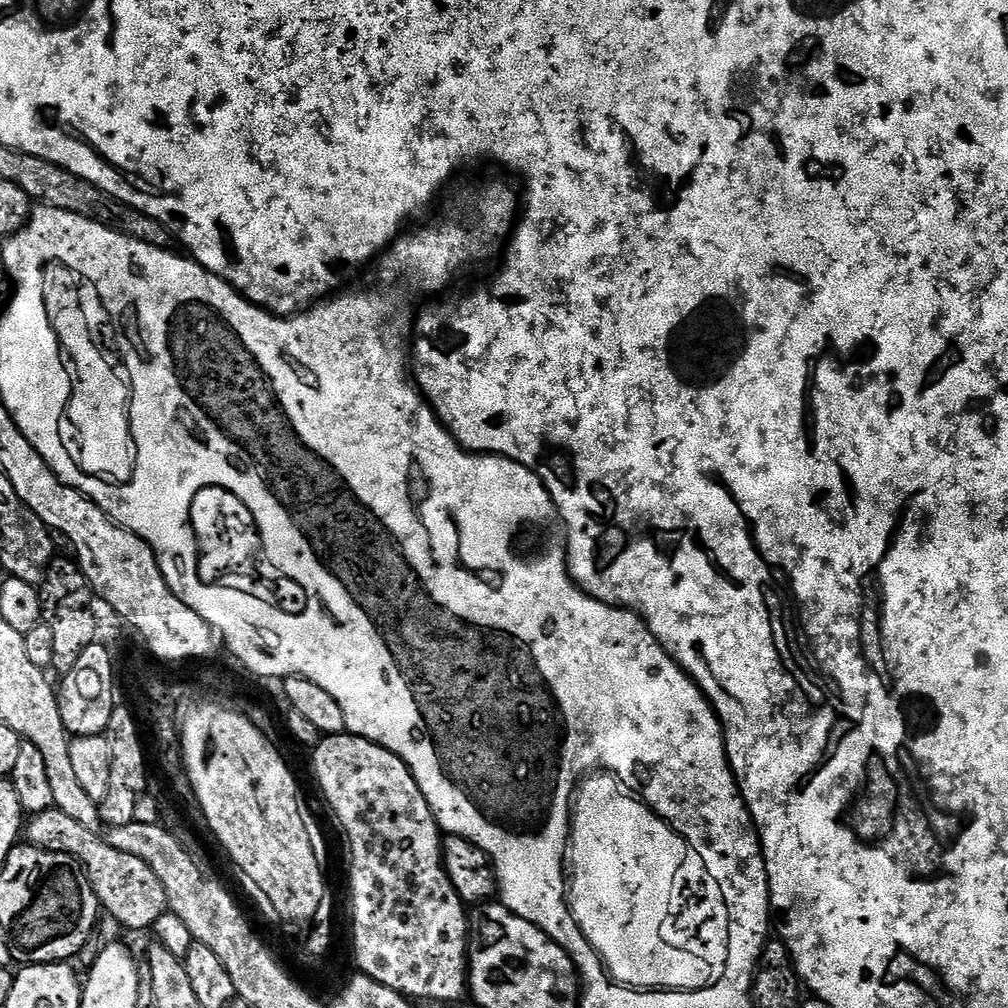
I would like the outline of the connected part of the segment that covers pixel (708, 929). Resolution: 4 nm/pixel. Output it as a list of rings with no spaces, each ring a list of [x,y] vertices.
[[[592,774],[577,787],[572,805],[572,827],[568,834],[568,855],[565,864],[561,867],[561,904],[564,904],[564,912],[568,912],[568,920],[576,924],[576,932],[580,932],[580,940],[592,948],[592,956],[596,956],[596,964],[600,964],[600,972],[604,972],[604,980],[608,980],[608,988],[620,988],[620,992],[632,992],[632,996],[700,996],[700,992],[712,992],[712,988],[720,988],[724,984],[724,976],[728,976],[728,960],[732,960],[732,908],[728,908],[728,896],[724,900],[678,900],[680,890],[686,890],[686,872],[684,872],[684,884],[682,884],[682,872],[680,862],[684,860],[684,847],[679,832],[673,831],[654,809],[649,808],[639,796],[629,792],[627,786],[617,776],[611,774]]]

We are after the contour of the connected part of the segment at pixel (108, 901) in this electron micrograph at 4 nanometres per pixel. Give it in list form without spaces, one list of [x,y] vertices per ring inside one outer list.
[[[54,806],[27,821],[26,840],[34,848],[75,856],[83,866],[84,873],[88,875],[88,881],[101,909],[107,915],[109,912],[124,928],[133,928],[136,932],[143,928],[151,929],[158,922],[158,918],[162,918],[162,914],[169,911],[166,890],[158,874],[154,874],[154,870],[150,870],[146,862],[142,862],[142,858],[134,858],[134,854],[122,854],[122,850],[114,850],[100,832],[86,830],[86,826],[74,822],[74,818],[62,814],[62,810]]]

